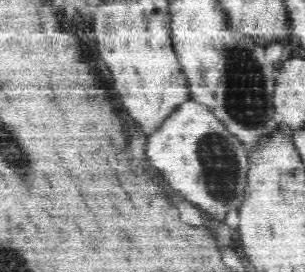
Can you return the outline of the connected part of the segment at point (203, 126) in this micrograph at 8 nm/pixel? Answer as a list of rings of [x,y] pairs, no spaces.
[[[189,100],[177,109],[163,125],[161,131],[147,139],[147,159],[161,173],[169,187],[181,193],[211,219],[225,221],[223,215],[241,209],[249,187],[248,171],[252,165],[250,152],[239,138],[211,115],[212,111],[195,100]]]

